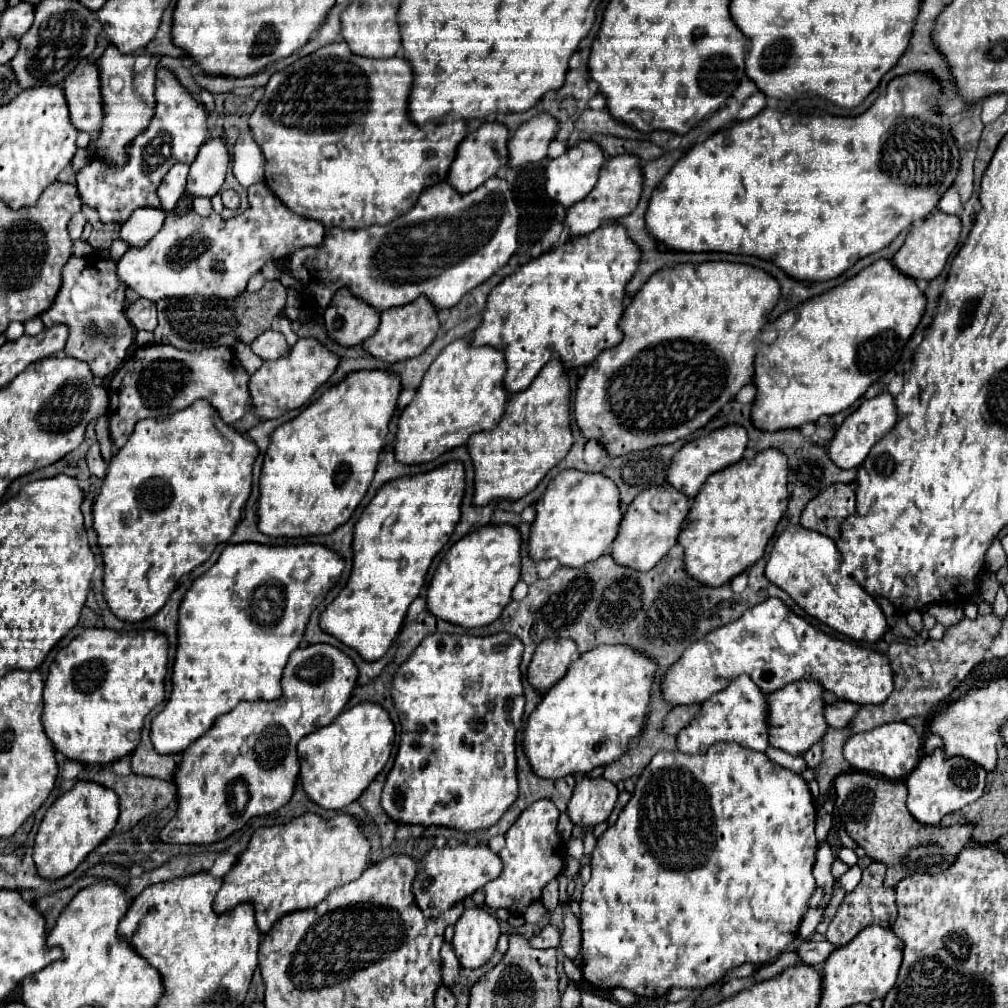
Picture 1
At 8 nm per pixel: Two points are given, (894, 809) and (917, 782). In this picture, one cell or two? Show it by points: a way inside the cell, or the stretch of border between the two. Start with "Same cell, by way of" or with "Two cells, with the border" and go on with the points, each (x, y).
Two cells, with the border (905, 781), (907, 785), (905, 804), (908, 811), (910, 811), (910, 815), (918, 823), (923, 823), (924, 825), (934, 826), (940, 824)

